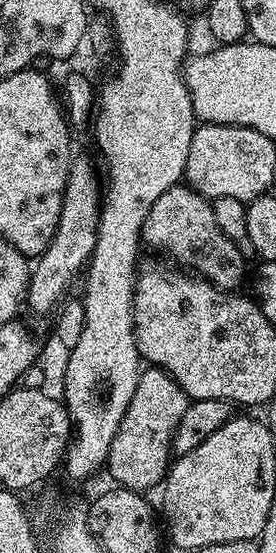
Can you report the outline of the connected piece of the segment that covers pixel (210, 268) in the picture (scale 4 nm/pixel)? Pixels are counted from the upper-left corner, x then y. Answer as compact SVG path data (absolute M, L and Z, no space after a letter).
M189 185L168 189L168 193L163 193L156 200L156 205L152 205L142 226L142 243L154 251L171 255L176 262L183 263L178 265L207 279L213 287L219 287L221 291L233 292L241 288L238 286L246 275L247 260L240 249L236 249L236 245L228 241L224 233L220 233L211 200L196 193Z

